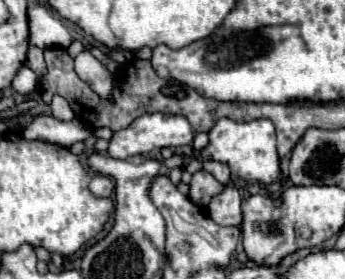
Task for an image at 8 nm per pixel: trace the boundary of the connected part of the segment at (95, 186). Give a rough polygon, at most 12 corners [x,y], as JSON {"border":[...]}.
{"border":[[94,175],[90,191],[96,197],[112,197],[114,181]]}

